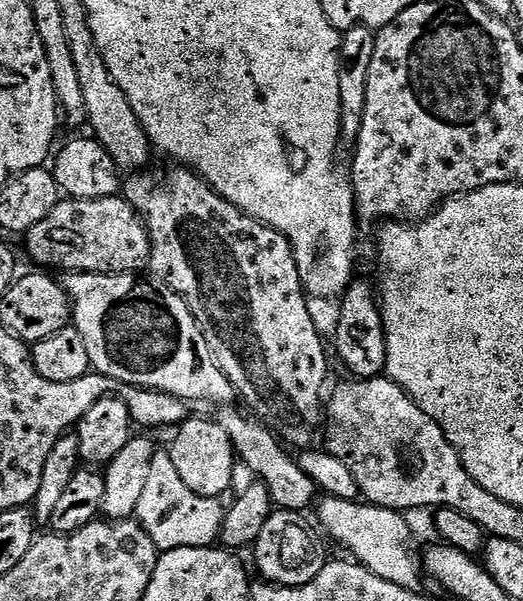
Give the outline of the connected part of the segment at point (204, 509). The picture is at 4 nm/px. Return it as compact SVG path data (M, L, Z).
M157 453L152 459L150 478L146 483L145 492L142 493L142 501L138 501L135 518L146 529L146 533L150 533L150 539L161 553L183 547L211 547L219 540L220 530L224 524L226 507L222 504L220 499L211 499L194 493L194 489L190 489L186 481L178 477L178 469L174 469L171 454Z

